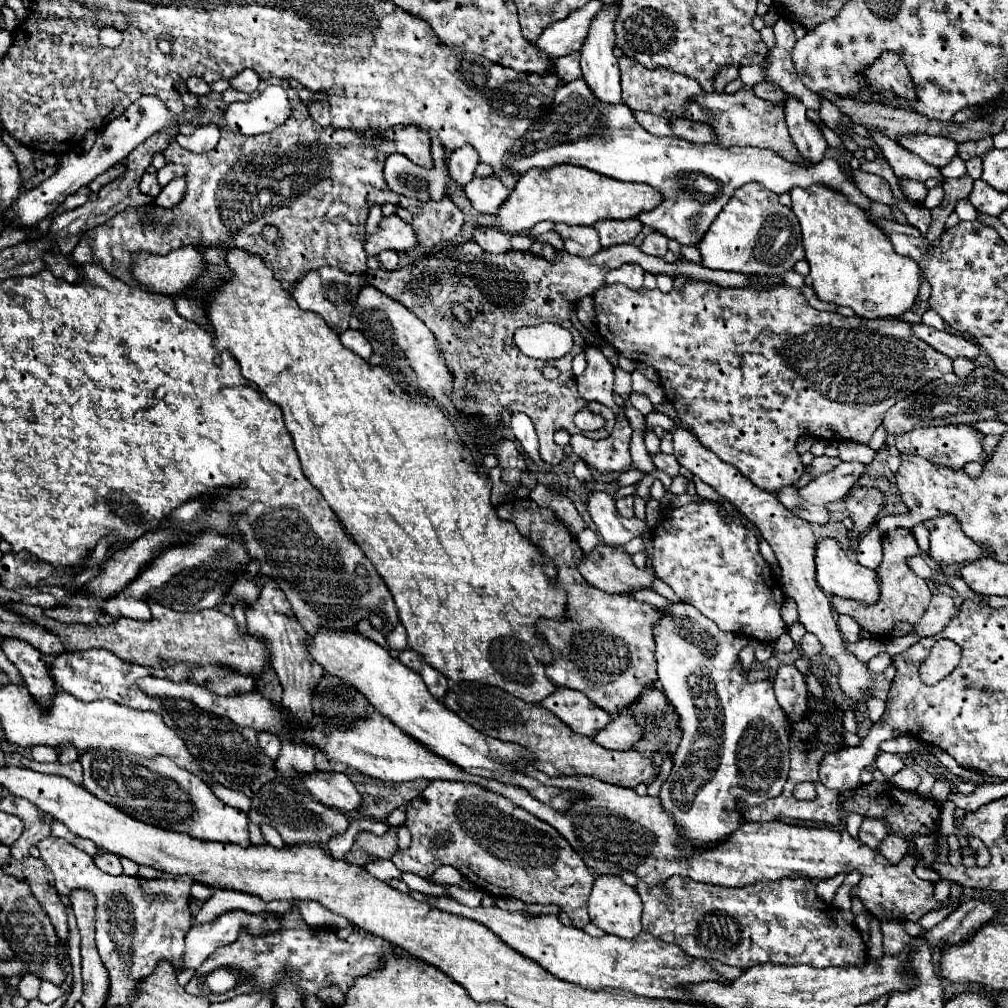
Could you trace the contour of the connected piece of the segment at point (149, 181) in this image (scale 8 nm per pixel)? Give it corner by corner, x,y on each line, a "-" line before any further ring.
144,173
142,181
140,181
140,191
146,193
146,195
150,195
150,197
156,197
156,195
160,193
160,185
158,185
158,181
156,181
156,175

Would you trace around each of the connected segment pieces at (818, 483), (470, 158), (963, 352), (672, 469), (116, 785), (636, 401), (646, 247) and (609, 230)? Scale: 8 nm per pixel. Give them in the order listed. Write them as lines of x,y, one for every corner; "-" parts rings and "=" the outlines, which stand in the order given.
840,463
834,471
820,475
820,479
810,481
808,485
800,487
800,499
808,501
812,505
826,505
828,501
842,499
850,487
858,481
858,477
864,473
864,463
=
460,147
460,151
454,151
448,161
448,175
452,181
456,181
460,187
464,187
468,181
474,179
474,171
478,167
478,155
472,151
472,147
=
912,323
912,333
922,339
924,343
928,343
930,347
934,347
936,351
948,355
950,359
954,357
966,357
966,359
974,359
976,355
980,355
980,349
974,341
964,339
962,335
952,335
946,331
938,331
934,327
928,327
924,323
=
656,453
656,455
652,457
652,461
654,461
654,465
656,465
660,471
668,473
670,477
676,477
676,475
680,473
680,463
676,461
676,457
674,457
674,455
=
88,751
88,755
80,755
80,763
84,767
84,787
138,821
182,831
200,841
250,847
246,813
226,807
202,779
176,767
170,759
140,759
122,751
=
636,391
630,393
630,403
632,403
632,407
636,407
642,415
648,415
648,413
654,409
654,407
650,405
648,397
646,397
646,395
640,395
640,393
636,393
=
652,231
644,237
640,249
648,255
654,255
654,257
664,257
666,251
668,251
668,237
664,237
662,233
658,231
=
604,219
598,221
594,225
594,229
600,235
600,243
602,247
612,247
612,245
620,245
620,243
630,243
634,241
634,237
638,233
642,233
644,225
640,223
640,219

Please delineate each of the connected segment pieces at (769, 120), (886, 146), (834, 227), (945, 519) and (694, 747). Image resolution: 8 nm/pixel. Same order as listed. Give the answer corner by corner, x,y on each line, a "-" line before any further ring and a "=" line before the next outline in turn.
740,89
734,95
718,95
718,93
704,93
696,97
696,101
712,111
710,125
716,129
716,135
720,137
718,145
730,147
730,145
740,145
740,147
766,147
772,149
774,153
782,155
788,161
798,159
798,149
794,147
794,141
790,137
790,131
784,123
784,105
772,105
764,99
758,99
752,91
=
870,131
872,139
876,141
876,145
884,151
886,159
892,163
892,169
898,177
908,177
908,179
918,179
918,181
926,181
928,177
934,177
934,179
940,179
943,182
942,173
940,169
924,163
918,155
910,153
908,149
904,149
900,143
896,143
894,139
888,139
880,133
874,133
=
812,185
808,189
794,187
790,191
790,197
792,197
792,211
800,221
806,261
810,263
812,287
818,299
836,305
848,305
860,317
866,319
898,317
912,307
920,287
920,267
914,259
896,253
888,235
882,231
882,227
878,227
874,221
868,219
862,207
856,207
856,203
852,203
846,195
826,185
=
950,513
928,519
924,525
930,531
930,557
936,563
970,563
990,555
988,545
972,543
956,517
=
672,603
668,609
660,609
660,613
662,617
654,627
658,679
668,701
680,715
680,727
684,731
680,747
672,759
674,767
670,777
662,783
660,799
678,823
684,847
690,851
694,847
708,847
726,839
740,825
742,815
736,801
760,805
782,793
790,769
788,723
774,697
772,679
748,681
748,675
744,673
738,653
746,645
746,637
720,631
710,619
688,603

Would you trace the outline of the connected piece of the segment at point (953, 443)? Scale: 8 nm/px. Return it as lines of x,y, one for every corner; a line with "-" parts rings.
944,425
944,427
918,427
908,433
902,433
896,437
896,449
906,455
918,455
928,459
934,465
950,467
950,469
962,469
966,463
988,463
988,453
984,451
984,435
974,429
972,425

